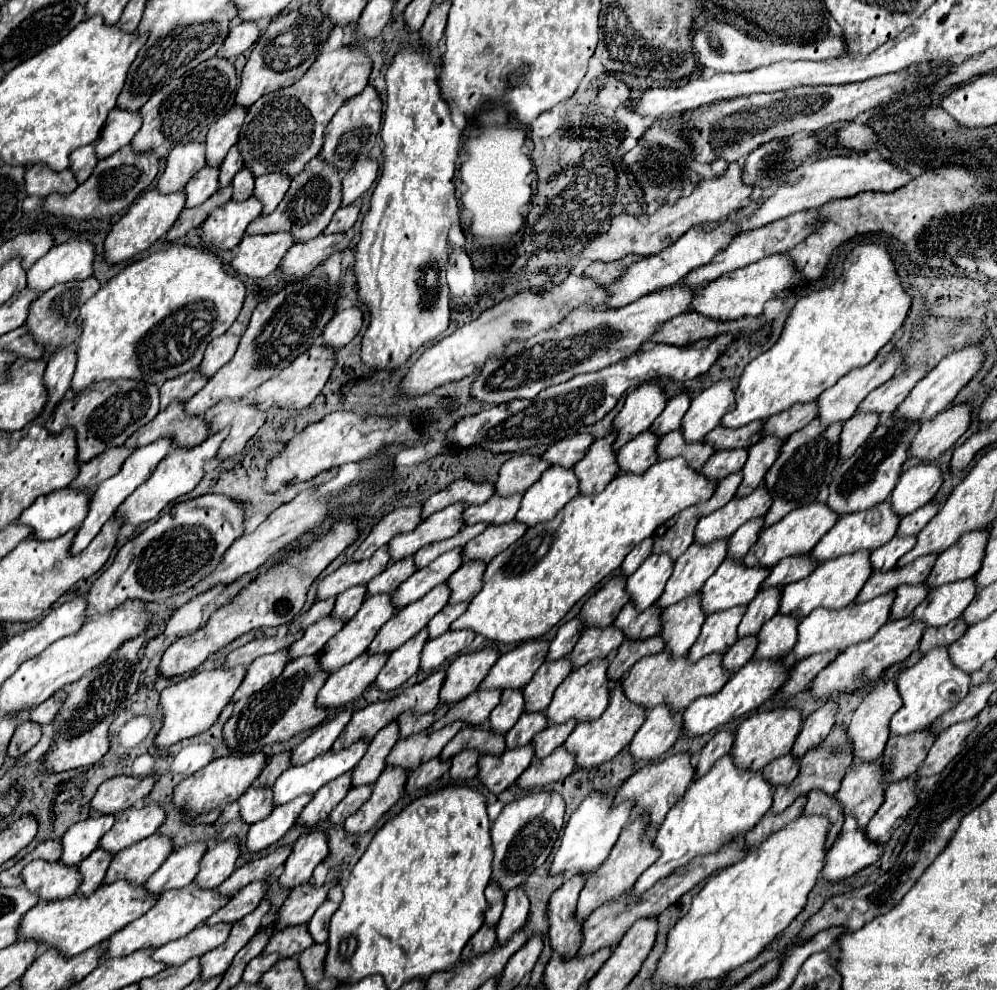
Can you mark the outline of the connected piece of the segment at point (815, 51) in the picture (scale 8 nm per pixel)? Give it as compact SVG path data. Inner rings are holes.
M712 20L700 30L692 34L692 48L698 56L698 62L702 66L712 68L714 72L750 72L760 66L770 66L782 60L824 60L824 58L836 58L844 54L844 42L836 36L830 36L830 42L822 44L768 44L762 46L760 40L752 40L744 36L736 26L720 20Z

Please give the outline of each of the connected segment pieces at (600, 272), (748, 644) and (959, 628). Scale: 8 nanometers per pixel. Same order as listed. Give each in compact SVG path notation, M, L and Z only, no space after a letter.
M628 254L628 256L618 258L618 260L614 260L614 262L592 262L592 264L584 270L584 274L592 276L592 278L596 278L600 284L608 286L608 284L616 282L616 280L622 276L622 272L624 272L630 264L640 262L640 260L642 260L642 256L638 256L638 254Z
M748 636L738 640L726 654L724 654L724 670L730 674L736 674L742 666L746 666L752 660L752 654L756 650L756 636Z
M960 618L946 624L946 626L942 626L942 628L928 628L928 630L924 630L924 636L920 640L918 650L922 654L926 654L926 652L930 652L938 646L950 646L952 642L956 642L966 632L966 628L968 626Z

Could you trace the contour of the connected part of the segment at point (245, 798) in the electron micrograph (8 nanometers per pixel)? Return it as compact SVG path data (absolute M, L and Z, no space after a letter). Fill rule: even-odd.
M250 786L238 800L240 804L240 818L246 824L254 824L262 818L268 818L272 812L272 790L260 790Z

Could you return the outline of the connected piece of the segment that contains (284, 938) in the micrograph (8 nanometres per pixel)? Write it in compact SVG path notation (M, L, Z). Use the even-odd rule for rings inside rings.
M300 924L294 928L274 932L262 954L278 954L280 958L290 958L290 956L296 956L302 950L310 948L312 944L314 944L314 940L310 938L308 926Z

